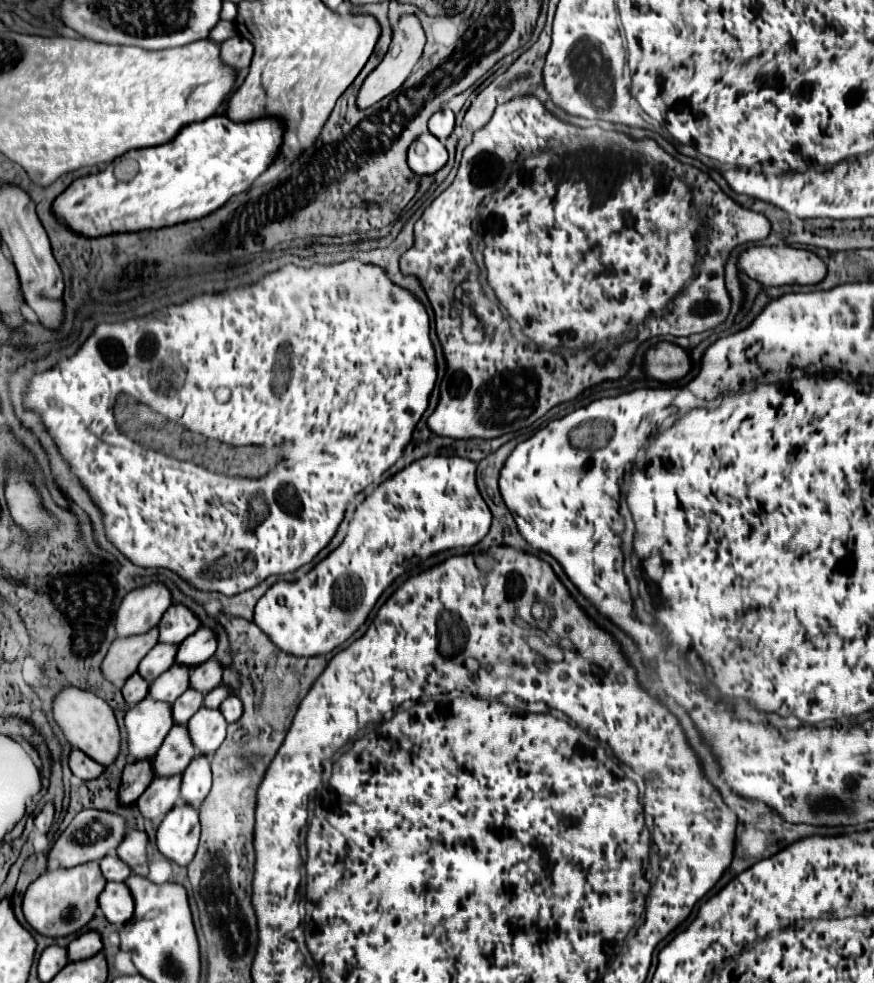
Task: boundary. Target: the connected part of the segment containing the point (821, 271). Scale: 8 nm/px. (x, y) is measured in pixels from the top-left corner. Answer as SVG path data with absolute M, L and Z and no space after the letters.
M756 245L748 247L738 255L738 271L746 273L750 279L762 283L764 287L774 285L816 285L826 275L826 265L806 249L780 245L780 247L768 247L768 245Z

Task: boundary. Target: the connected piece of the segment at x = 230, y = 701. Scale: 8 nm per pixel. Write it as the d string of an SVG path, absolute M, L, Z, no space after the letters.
M236 695L226 697L226 699L222 701L220 709L222 709L222 715L224 715L224 719L226 719L228 723L238 721L240 715L242 715L242 703L240 703L240 699L238 699Z

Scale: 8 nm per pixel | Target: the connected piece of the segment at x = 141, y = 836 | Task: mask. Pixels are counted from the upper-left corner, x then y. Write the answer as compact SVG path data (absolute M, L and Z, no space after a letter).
M126 831L122 843L118 845L118 857L132 869L132 873L146 877L148 861L146 861L146 843L148 837L142 831Z

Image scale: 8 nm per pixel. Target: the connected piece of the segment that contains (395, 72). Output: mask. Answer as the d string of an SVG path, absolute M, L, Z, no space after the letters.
M402 15L400 21L398 21L398 27L394 31L394 37L392 37L388 53L384 55L382 63L366 77L364 85L360 87L358 107L366 109L366 107L378 103L380 99L384 99L386 95L394 93L398 87L402 87L402 83L416 71L416 67L418 67L418 63L422 59L424 45L426 45L426 35L424 35L424 29L420 25L420 19L416 15Z

